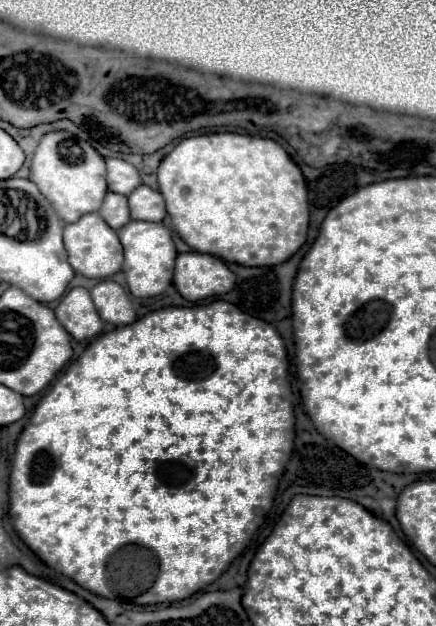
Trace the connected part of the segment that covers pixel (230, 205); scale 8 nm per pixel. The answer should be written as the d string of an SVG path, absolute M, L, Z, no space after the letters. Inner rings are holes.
M211 133L211 135L197 135L197 137L189 137L179 141L179 145L161 161L159 169L157 169L157 177L159 177L159 191L163 193L163 197L167 197L167 213L171 215L171 221L175 225L175 231L179 233L179 237L195 251L199 253L209 253L209 255L217 255L223 261L229 263L239 263L239 265L247 265L247 267L265 267L265 265L277 265L287 261L291 255L295 255L299 251L299 247L305 243L307 239L307 227L309 227L309 201L307 201L307 185L303 179L301 169L291 161L291 157L287 155L287 151L275 143L273 139L263 139L263 137L251 137L251 135L239 135L239 133Z

